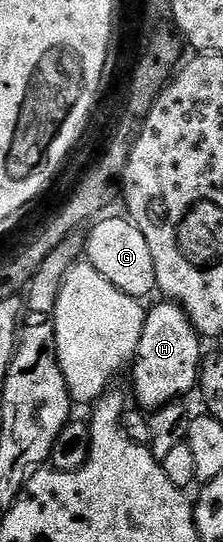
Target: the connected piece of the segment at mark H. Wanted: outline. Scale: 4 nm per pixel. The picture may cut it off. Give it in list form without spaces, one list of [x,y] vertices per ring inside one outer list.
[[[159,300],[143,316],[141,340],[130,367],[131,384],[135,388],[138,409],[144,412],[160,410],[171,402],[186,399],[186,394],[199,385],[205,361],[204,339],[193,328],[189,316],[175,302]]]

